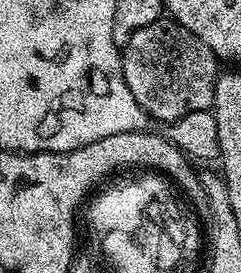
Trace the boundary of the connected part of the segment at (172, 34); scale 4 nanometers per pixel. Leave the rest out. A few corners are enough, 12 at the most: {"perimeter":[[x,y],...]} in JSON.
{"perimeter":[[162,20],[121,50],[138,110],[168,124],[213,105],[219,59]]}

